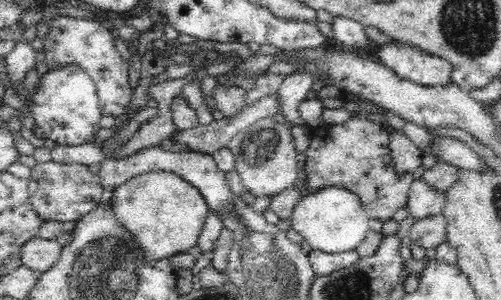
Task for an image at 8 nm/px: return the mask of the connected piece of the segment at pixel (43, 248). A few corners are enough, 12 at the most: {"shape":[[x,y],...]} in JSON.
{"shape":[[57,240],[21,246],[22,265],[43,273],[59,261]]}

